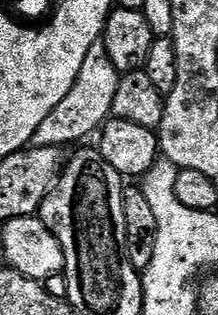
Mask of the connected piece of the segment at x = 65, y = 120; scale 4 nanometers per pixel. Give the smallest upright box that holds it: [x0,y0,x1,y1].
[31,42,122,148]

